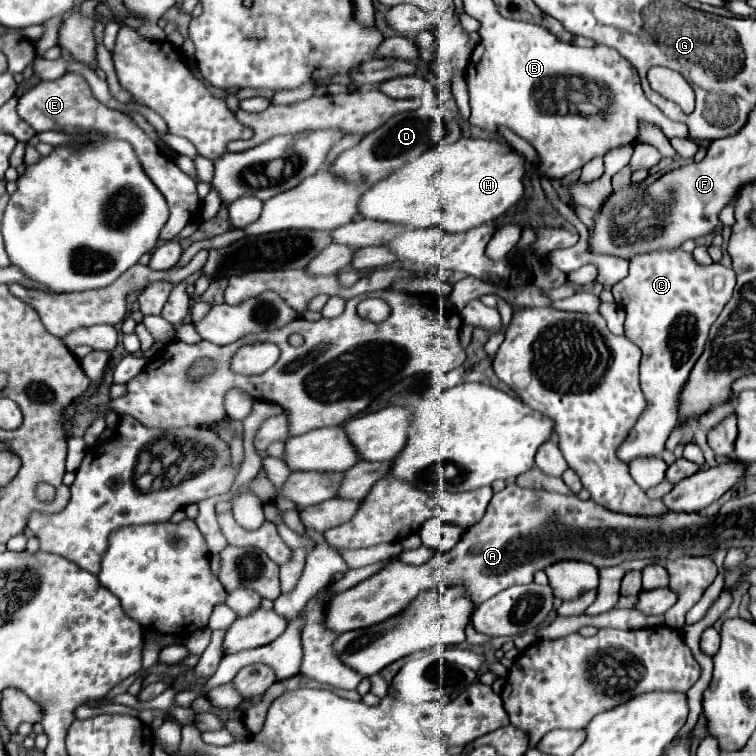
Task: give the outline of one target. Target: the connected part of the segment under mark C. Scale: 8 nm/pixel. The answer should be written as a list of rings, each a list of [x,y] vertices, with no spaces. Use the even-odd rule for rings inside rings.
[[[652,251],[630,259],[630,273],[612,287],[616,303],[624,305],[624,335],[640,347],[640,387],[650,407],[640,415],[616,455],[624,463],[638,457],[654,457],[664,449],[678,417],[678,395],[704,351],[704,341],[714,319],[728,303],[736,285],[732,269],[712,263],[702,267],[690,253]]]

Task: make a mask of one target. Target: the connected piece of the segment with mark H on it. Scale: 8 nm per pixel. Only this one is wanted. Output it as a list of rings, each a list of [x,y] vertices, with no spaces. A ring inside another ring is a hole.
[[[464,137],[452,145],[438,145],[438,147],[432,147],[428,151],[424,151],[418,159],[402,165],[398,171],[394,171],[390,177],[378,181],[376,185],[372,185],[360,199],[358,207],[360,207],[360,213],[366,217],[366,219],[378,219],[378,221],[390,221],[390,223],[398,223],[398,225],[404,225],[406,229],[424,229],[424,227],[444,227],[446,231],[450,233],[460,233],[460,231],[468,231],[472,227],[478,227],[478,225],[484,225],[488,221],[494,221],[498,219],[502,213],[506,213],[510,207],[514,207],[522,195],[524,195],[524,185],[522,185],[522,179],[524,179],[524,173],[526,173],[526,161],[516,155],[508,145],[502,145],[498,141],[492,141],[492,139],[470,139],[470,137]]]

